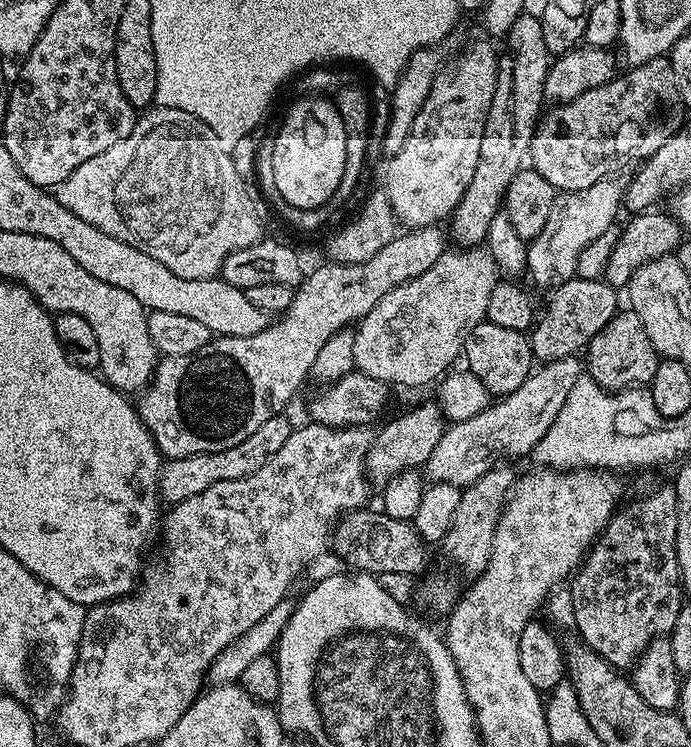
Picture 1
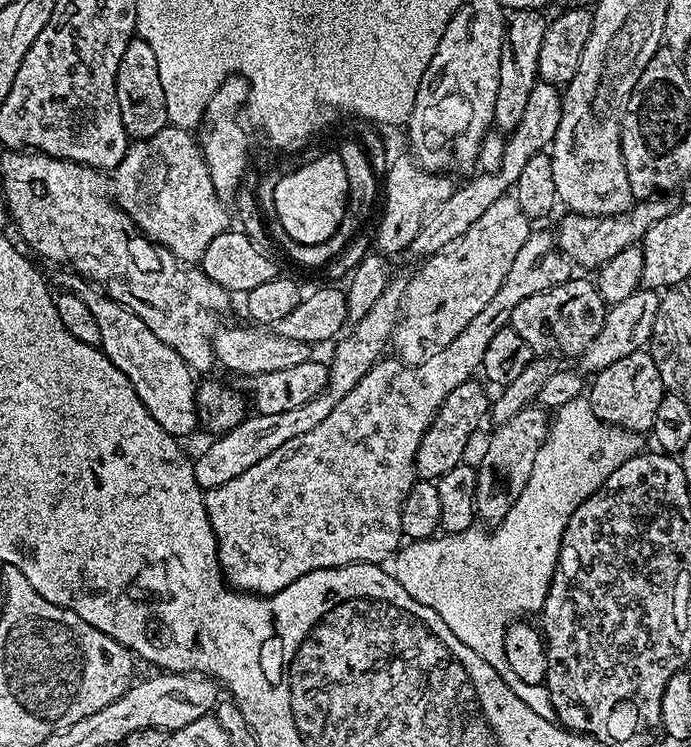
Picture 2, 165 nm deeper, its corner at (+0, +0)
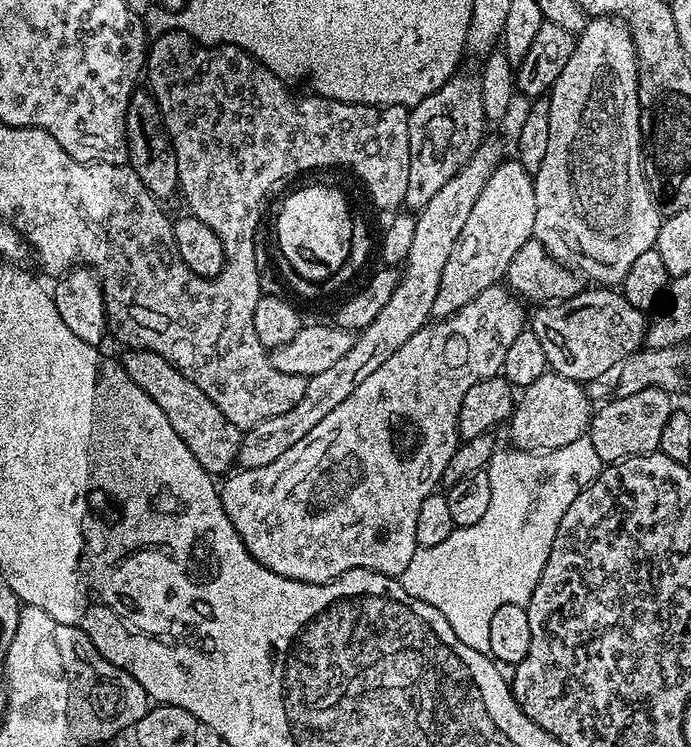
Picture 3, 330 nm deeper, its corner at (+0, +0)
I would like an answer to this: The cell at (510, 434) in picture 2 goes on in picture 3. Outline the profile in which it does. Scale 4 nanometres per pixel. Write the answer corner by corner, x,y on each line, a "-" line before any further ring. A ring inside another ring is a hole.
549,370
538,378
538,382
530,382
530,386
519,393
506,429
513,449
551,450
570,446
570,442
581,439
587,433
593,415
594,404
588,398
585,385

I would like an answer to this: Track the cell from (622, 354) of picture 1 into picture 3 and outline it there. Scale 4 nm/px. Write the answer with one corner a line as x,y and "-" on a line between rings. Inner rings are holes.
643,388
626,398
601,403
595,409
586,433
586,439
594,446
594,454
598,454
598,458
605,465
610,465
617,460
657,451
662,430
666,427
666,418
670,418
674,410
672,399
665,388

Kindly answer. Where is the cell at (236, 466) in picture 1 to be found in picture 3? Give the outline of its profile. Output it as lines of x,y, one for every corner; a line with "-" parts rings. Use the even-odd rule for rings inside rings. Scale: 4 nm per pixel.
491,138
481,140
478,150
474,150
458,174
454,174
454,178
450,178
450,182
446,182
446,186
442,186
442,190
438,190
438,194
434,194
434,198
430,198
430,202
419,209
414,239
410,241
410,252
404,259
400,281
394,294
390,294
386,306
382,306
379,311
378,318
362,329
353,339
350,350
346,350
346,354
342,354
334,366
322,370
322,374
308,377
306,394
302,394
302,402
298,402
298,406
286,410
286,414
266,418
266,422
258,422
258,426
247,429
241,435
236,451
236,464
241,469
270,466
270,462
282,458
282,454
286,454
294,442
306,438
310,430
314,430
314,426
318,426
318,422
330,414
330,410
342,406
342,402
346,402
346,398
350,398
350,394
354,394
354,390
358,390
358,386
362,386
362,382
366,382
366,378
370,378
370,374
374,374
374,370
378,370
378,366
382,366
382,362
386,362
394,350
406,346
406,342
410,342
410,338
414,338
414,334
418,334
418,330
429,323
434,298
438,296
438,282
442,282
442,270
446,268
450,250
462,232
462,226
466,226
466,218
470,218
470,210
474,210
478,194
482,194
488,177
505,154
498,141

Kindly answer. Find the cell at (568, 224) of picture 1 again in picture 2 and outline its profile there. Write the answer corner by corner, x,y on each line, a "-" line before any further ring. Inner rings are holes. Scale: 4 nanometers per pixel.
533,231
522,246
522,250
518,250
518,255
514,258
514,266
510,266
510,274
506,274
502,286
498,286
498,294
494,294
494,298
490,298
490,302
486,302
486,310
482,310
482,314
478,314
478,318
474,318
474,322
470,322
470,326
466,326
466,330
462,330
462,334
458,334
458,338
454,338
454,342
450,342
450,346
438,350
438,354
426,358
421,364
411,366
400,363
396,358
391,358
392,360
382,358
365,374
362,382
358,382
358,386
354,386
354,390
350,390
350,394
346,394
346,398
342,398
342,402
338,402
338,406
334,406
334,410
330,410
330,415
322,422
318,422
318,426
314,426
314,430
310,430
310,434
302,434
298,438
286,442
286,446
274,450
274,454
270,454
270,458
262,458
262,462
250,466
250,470
246,470
246,474
238,474
238,478
230,478
230,482
226,482
222,486
207,489
204,493
204,506
210,526
214,530
220,571
223,572
224,579
228,581
229,585
237,592
246,592
257,596
273,596
286,586
290,586
298,578
302,578
314,570
341,568
347,564
383,565
401,547
402,502
406,502
406,494
410,494
412,485
418,479
416,475
418,446
428,433
428,427
432,425
432,419
436,417
436,412
444,405
448,395
457,386
462,386
462,382
471,380
477,375
482,358
486,354
486,346
490,346
494,334
509,327
514,306
518,306
518,302
522,302
522,298
530,298
530,294
545,292
566,282
570,279
568,268
570,269
570,264
564,253
560,251
559,247
554,246
553,233
551,231
549,233

